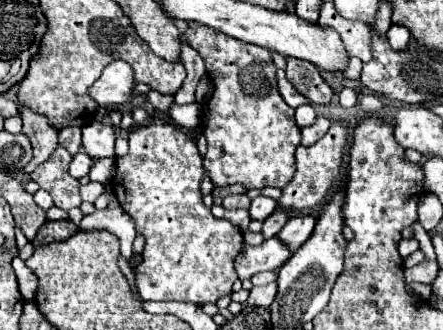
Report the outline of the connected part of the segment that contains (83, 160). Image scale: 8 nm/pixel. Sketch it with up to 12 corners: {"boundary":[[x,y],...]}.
{"boundary":[[84,151],[72,157],[70,175],[88,175],[92,161]]}

